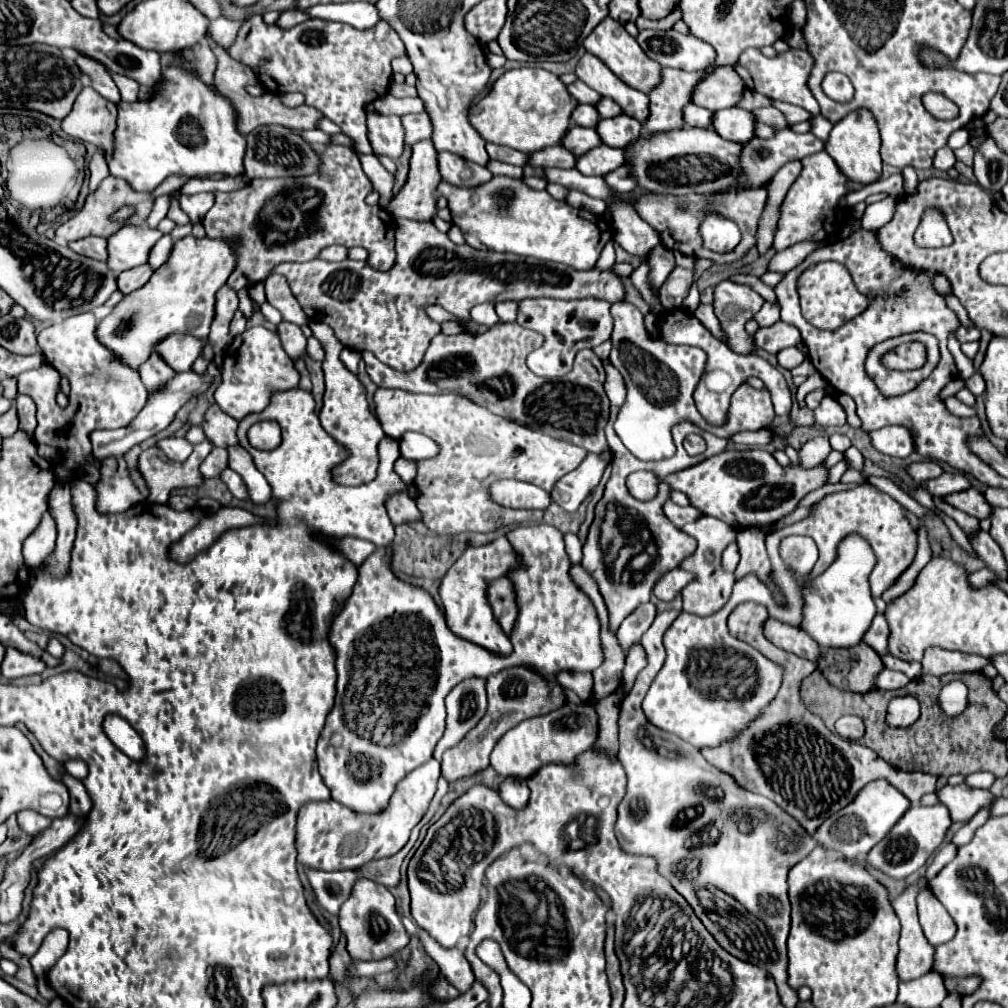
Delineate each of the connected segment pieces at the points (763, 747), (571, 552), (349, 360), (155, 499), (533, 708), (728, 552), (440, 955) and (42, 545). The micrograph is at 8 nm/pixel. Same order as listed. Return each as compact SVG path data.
M742 603L730 613L728 629L734 637L750 643L768 659L782 663L782 687L774 703L770 703L766 713L762 713L762 719L758 719L758 723L752 723L742 733L742 737L738 737L738 741L714 749L702 749L706 761L720 771L726 771L728 775L734 775L734 779L738 779L738 783L748 791L760 793L778 803L784 811L796 817L808 833L814 833L828 817L846 807L856 797L856 793L874 779L886 779L914 805L920 805L922 795L936 791L934 775L920 771L906 773L888 765L872 749L832 733L818 715L804 707L804 703L800 701L800 683L812 673L812 663L772 645L762 633L766 619L766 607L758 603Z
M566 533L564 541L566 541L566 553L568 553L570 561L580 563L582 561L582 543L580 543L580 539L574 533Z
M344 349L342 351L342 361L346 361L346 367L350 367L350 371L354 371L356 373L356 367L358 367L358 361L360 361L362 357L360 357L360 351L356 351L356 349Z
M205 440L194 446L194 453L184 463L170 461L164 455L164 451L158 447L150 447L148 451L144 451L140 455L138 467L150 487L148 503L166 503L168 495L174 487L200 487L200 485L204 485L206 479L202 477L198 467L211 451L211 443Z
M510 667L504 671L498 671L486 679L486 691L488 691L488 711L486 715L478 721L474 729L466 733L466 737L444 751L442 755L442 775L446 781L456 781L466 775L474 775L480 769L486 769L490 763L490 753L498 739L512 727L516 727L520 721L536 717L536 715L546 715L558 707L564 705L564 689L558 683L550 683L536 673L532 673L526 667Z
M730 543L724 550L724 555L722 555L722 567L726 567L726 571L734 571L736 569L736 565L740 560L740 553L738 547L736 547L736 543Z
M403 917L402 923L409 934L413 932L422 942L428 955L440 967L444 977L460 991L466 993L474 983L474 973L470 969L468 959L464 957L464 951L456 949L444 949L423 929L418 927L410 918Z
M46 511L38 527L24 541L22 554L26 567L34 569L38 563L46 559L54 551L56 543L56 531L54 531L54 519L50 519L50 513Z

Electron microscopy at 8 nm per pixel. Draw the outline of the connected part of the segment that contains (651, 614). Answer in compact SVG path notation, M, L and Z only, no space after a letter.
M648 601L648 603L644 603L644 605L640 605L638 609L634 609L634 611L620 623L616 635L618 635L618 639L620 639L620 643L622 643L622 647L624 647L626 653L628 653L628 649L630 649L632 643L640 641L640 637L644 635L644 631L652 625L654 617L656 617L656 607L654 607L654 603Z

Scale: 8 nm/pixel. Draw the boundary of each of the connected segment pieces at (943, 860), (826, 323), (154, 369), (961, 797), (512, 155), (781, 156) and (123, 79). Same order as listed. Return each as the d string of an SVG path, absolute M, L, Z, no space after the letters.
M942 847L942 849L936 853L936 857L932 859L932 863L928 865L928 869L926 869L926 881L930 881L930 879L932 879L932 875L936 875L936 871L940 871L946 863L950 863L950 861L954 859L954 855L956 855L956 851L954 851L954 849Z
M824 261L810 265L800 277L798 277L798 295L800 295L800 307L802 315L808 323L812 323L816 329L834 331L860 315L868 299L854 287L850 275L842 275L842 265L836 261Z
M156 351L150 355L150 359L142 365L142 369L138 373L144 379L144 385L146 385L148 393L160 391L176 375L170 367L166 367L166 363L162 363L162 359L158 359Z
M946 785L938 791L938 797L940 803L950 807L954 821L970 821L980 809L994 801L994 795L988 789L972 789L968 785Z
M487 142L485 148L492 159L498 159L498 161L504 161L504 163L512 163L512 165L520 165L520 167L528 166L528 153L508 149L508 147L502 147L502 145L496 145L496 143L491 142Z
M786 129L786 131L778 131L776 137L772 139L760 139L760 137L754 137L750 143L744 145L742 149L742 171L744 175L740 177L740 187L744 189L758 189L758 187L764 187L772 175L788 161L794 161L794 159L802 159L806 155L812 155L812 153L818 153L824 149L824 141L820 141L818 137L814 137L812 133L794 133L792 129Z
M110 73L110 75L112 75L114 83L116 83L118 89L120 89L122 101L126 101L126 103L138 101L138 87L140 87L140 85L138 85L132 77L128 77L128 75L120 75L120 73Z

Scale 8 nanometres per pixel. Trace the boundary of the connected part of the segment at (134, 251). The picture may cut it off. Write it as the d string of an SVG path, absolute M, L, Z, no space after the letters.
M126 225L108 237L108 267L114 273L148 263L148 253L162 237L158 229L146 225Z

